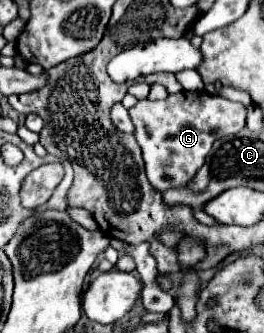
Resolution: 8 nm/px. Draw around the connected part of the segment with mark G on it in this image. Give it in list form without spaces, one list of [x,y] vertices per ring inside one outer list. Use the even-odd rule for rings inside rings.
[[[205,91],[169,93],[163,101],[141,99],[129,109],[135,125],[135,139],[143,151],[147,179],[155,191],[165,193],[173,187],[187,185],[201,169],[215,139],[239,133],[245,127],[245,105],[233,103]]]

